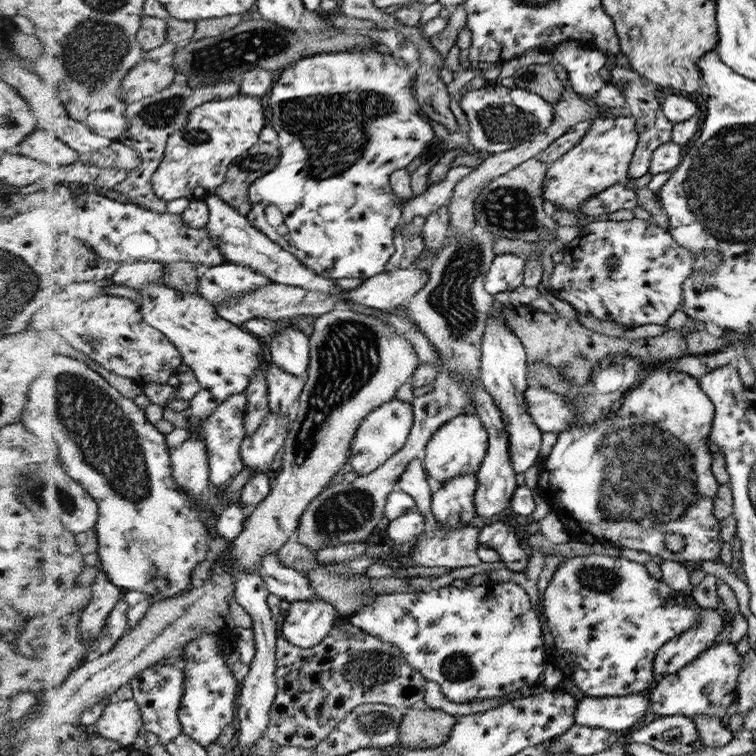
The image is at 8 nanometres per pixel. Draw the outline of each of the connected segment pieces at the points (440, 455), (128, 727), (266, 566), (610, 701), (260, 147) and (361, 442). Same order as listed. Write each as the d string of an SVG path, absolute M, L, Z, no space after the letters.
M459 415L440 428L428 443L423 461L429 477L442 484L468 473L476 474L485 461L489 449L489 434L481 418L475 415Z
M136 699L110 703L96 727L106 738L117 740L124 746L134 744L140 730L145 729L141 704Z
M278 553L268 555L259 572L266 579L271 594L281 596L290 604L297 600L313 600L317 596L308 578L282 563Z
M643 692L622 697L586 697L577 700L575 722L580 726L623 733L646 721L646 708L652 704Z
M258 143L233 162L227 181L214 194L221 196L230 206L234 206L240 214L249 216L254 207L251 197L253 184L269 175L281 163L282 155L282 149L278 144Z
M395 398L374 410L374 413L370 413L358 427L357 435L354 436L353 445L350 448L346 469L360 476L377 471L382 464L388 462L405 447L413 430L414 422L412 404Z

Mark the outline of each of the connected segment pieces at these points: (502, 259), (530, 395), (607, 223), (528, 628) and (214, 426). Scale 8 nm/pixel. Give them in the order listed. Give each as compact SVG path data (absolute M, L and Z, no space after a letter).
M515 253L496 255L485 278L486 292L500 294L522 285L526 261Z
M540 387L526 389L524 408L542 433L559 434L564 431L568 421L576 417L576 406L570 399Z
M634 217L631 220L626 221L614 221L611 219L600 221L588 221L584 223L580 229L580 233L571 242L565 244L564 259L558 265L554 265L552 276L550 277L550 293L558 298L568 302L577 312L582 314L594 316L600 320L617 322L624 326L644 326L644 324L662 324L666 325L668 318L679 310L678 306L682 304L682 287L686 279L689 279L694 274L715 274L718 267L721 266L723 261L723 254L720 251L710 251L704 255L695 255L690 252L683 245L679 245L677 239L669 232L668 228L662 228L654 223L650 223L649 220L636 219Z
M489 580L477 586L467 583L463 588L448 585L420 593L386 593L358 609L348 621L380 640L397 645L410 665L420 669L427 680L438 682L444 697L458 704L516 693L523 686L532 686L532 682L545 672L540 620L532 610L530 596L517 583Z
M235 394L226 403L220 405L216 413L210 419L204 421L192 421L189 410L185 412L188 420L188 430L191 434L198 434L210 454L210 470L212 470L212 482L214 486L224 487L226 483L232 482L242 472L246 470L246 463L243 458L243 444L246 441L246 416L248 415L249 396L244 394Z

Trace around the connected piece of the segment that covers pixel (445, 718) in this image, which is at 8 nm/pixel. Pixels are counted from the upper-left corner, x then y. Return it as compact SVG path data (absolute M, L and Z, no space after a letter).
M408 708L398 727L398 741L404 747L410 748L440 747L449 739L456 722L454 716L440 709Z

